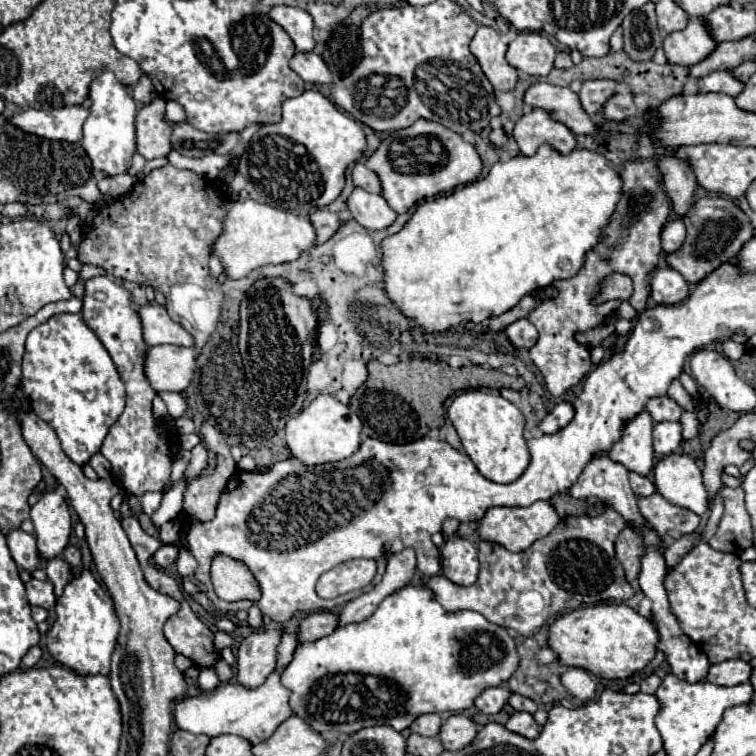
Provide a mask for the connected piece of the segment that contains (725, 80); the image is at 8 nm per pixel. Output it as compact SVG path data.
M714 71L706 77L698 79L698 89L700 93L726 93L730 97L736 97L742 89L744 83L732 75L732 71Z

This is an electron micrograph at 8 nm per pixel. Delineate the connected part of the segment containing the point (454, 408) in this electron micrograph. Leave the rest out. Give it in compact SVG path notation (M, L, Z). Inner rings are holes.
M474 389L456 395L446 413L462 441L464 451L486 479L494 483L512 483L526 471L530 453L522 435L524 415L514 403L500 395Z

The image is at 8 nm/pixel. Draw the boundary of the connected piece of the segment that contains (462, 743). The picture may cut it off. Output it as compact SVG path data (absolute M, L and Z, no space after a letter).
M450 715L440 729L440 741L444 749L458 751L470 745L476 733L478 733L478 727L472 719L468 719L466 715Z

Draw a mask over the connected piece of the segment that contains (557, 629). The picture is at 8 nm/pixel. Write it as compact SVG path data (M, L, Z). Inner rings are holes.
M602 603L602 605L570 611L568 615L562 615L550 625L550 637L548 637L548 645L558 653L558 661L562 661L564 665L582 667L604 679L626 679L636 671L644 669L654 659L658 641L660 635L656 631L656 625L650 621L650 617L642 617L638 611L634 611L624 603Z

